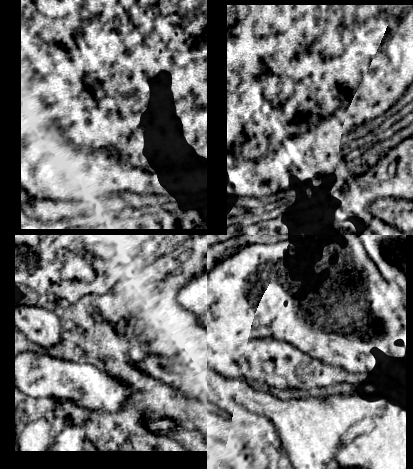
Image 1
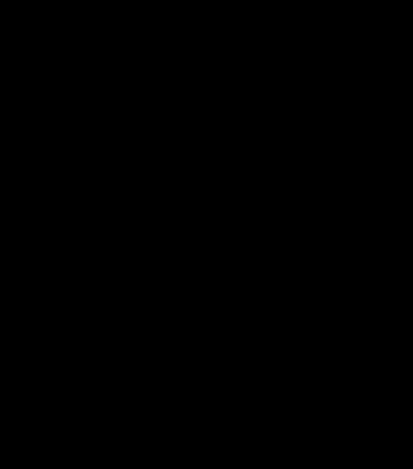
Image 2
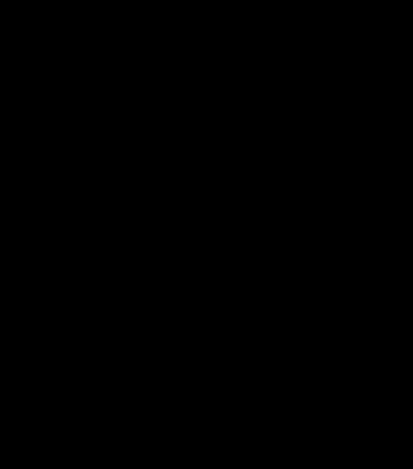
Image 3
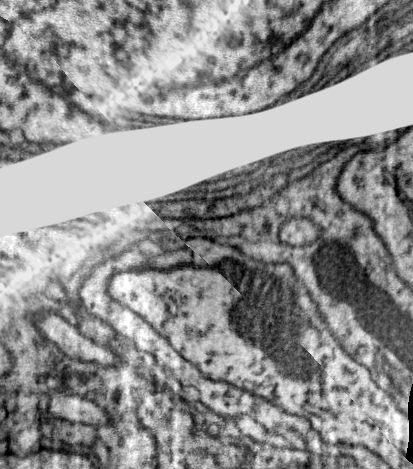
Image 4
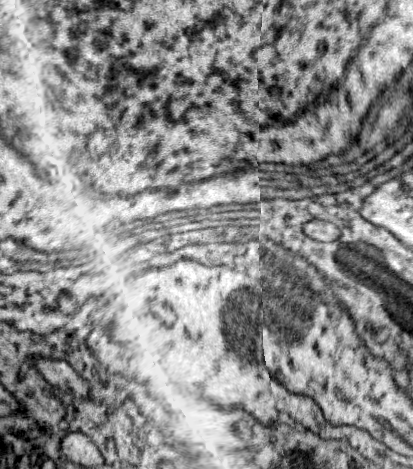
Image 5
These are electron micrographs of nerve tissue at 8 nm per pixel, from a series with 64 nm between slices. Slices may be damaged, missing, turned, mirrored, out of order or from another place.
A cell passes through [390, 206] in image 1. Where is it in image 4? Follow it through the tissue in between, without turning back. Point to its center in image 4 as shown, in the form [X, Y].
[295, 232]

